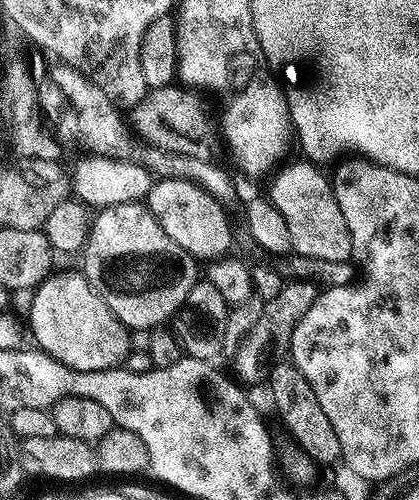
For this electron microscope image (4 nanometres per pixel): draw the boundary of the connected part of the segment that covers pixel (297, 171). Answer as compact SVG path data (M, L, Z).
M297 160L283 164L269 178L270 193L268 192L268 199L276 211L280 211L284 223L288 223L293 252L297 256L312 259L351 260L352 239L348 235L348 223L344 223L344 215L340 212L340 203L336 203L331 178L327 174L325 177L323 170L313 161Z

